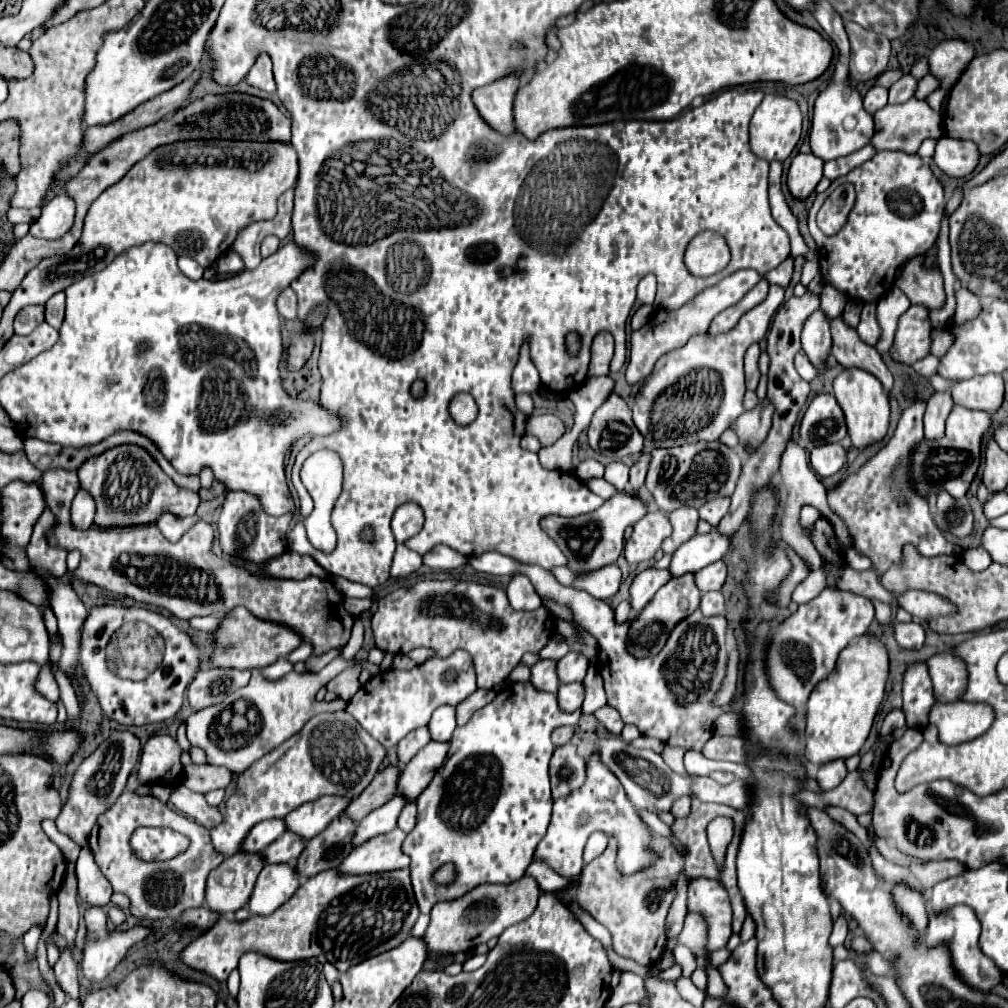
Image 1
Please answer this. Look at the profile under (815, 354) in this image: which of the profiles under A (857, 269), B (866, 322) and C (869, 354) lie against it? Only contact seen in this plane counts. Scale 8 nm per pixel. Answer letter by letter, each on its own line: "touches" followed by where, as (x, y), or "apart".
A: apart
B: apart
C: touches (830, 336)

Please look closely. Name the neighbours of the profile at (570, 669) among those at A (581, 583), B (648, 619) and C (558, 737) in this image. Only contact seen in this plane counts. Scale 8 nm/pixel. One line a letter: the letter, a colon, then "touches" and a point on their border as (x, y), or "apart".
A: apart
B: apart
C: apart

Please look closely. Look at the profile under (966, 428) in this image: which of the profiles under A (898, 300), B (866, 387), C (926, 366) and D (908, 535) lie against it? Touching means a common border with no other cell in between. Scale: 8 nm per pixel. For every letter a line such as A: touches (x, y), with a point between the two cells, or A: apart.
A: apart
B: apart
C: apart
D: touches (911, 476)

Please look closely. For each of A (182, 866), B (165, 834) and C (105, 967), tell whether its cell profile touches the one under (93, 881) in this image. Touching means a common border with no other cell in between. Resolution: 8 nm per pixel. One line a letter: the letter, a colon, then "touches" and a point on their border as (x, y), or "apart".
A: touches (102, 872)
B: apart
C: touches (96, 905)

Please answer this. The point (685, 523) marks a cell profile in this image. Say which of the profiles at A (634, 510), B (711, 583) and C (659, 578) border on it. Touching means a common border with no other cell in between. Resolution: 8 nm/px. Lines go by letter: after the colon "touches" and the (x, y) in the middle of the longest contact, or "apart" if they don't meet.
A: apart
B: apart
C: apart

